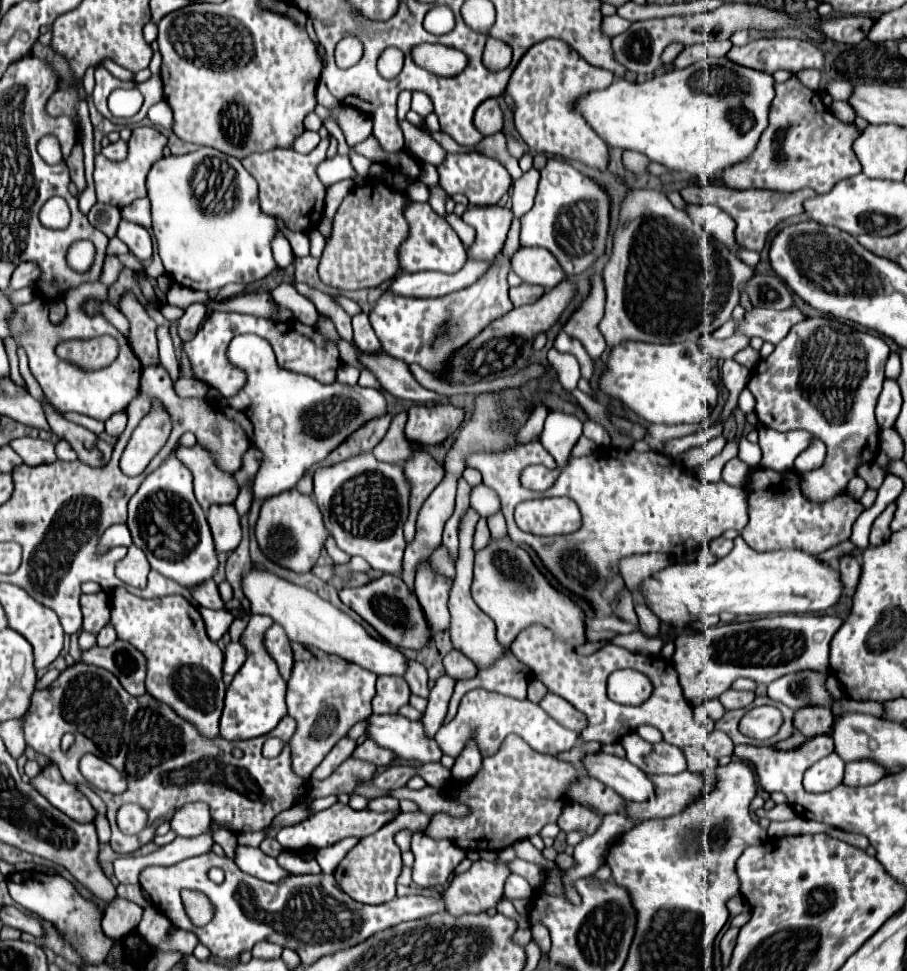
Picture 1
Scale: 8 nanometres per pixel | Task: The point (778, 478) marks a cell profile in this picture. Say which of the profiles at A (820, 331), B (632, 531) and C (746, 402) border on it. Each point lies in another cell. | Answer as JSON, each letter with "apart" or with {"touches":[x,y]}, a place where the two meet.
{"A":{"touches":[813,500]},"B":{"touches":[746,509]},"C":"apart"}

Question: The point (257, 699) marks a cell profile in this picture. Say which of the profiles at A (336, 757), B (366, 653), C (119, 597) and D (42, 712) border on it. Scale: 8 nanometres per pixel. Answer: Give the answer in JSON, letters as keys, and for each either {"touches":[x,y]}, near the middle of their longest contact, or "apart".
{"A":"apart","B":{"touches":[263,614]},"C":{"touches":[221,712]},"D":{"touches":[254,737]}}

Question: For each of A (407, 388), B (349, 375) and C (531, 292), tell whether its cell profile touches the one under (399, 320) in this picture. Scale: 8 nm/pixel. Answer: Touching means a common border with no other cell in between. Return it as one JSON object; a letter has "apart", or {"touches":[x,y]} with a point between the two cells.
{"A":{"touches":[395,357]},"B":"apart","C":{"touches":[509,298]}}

